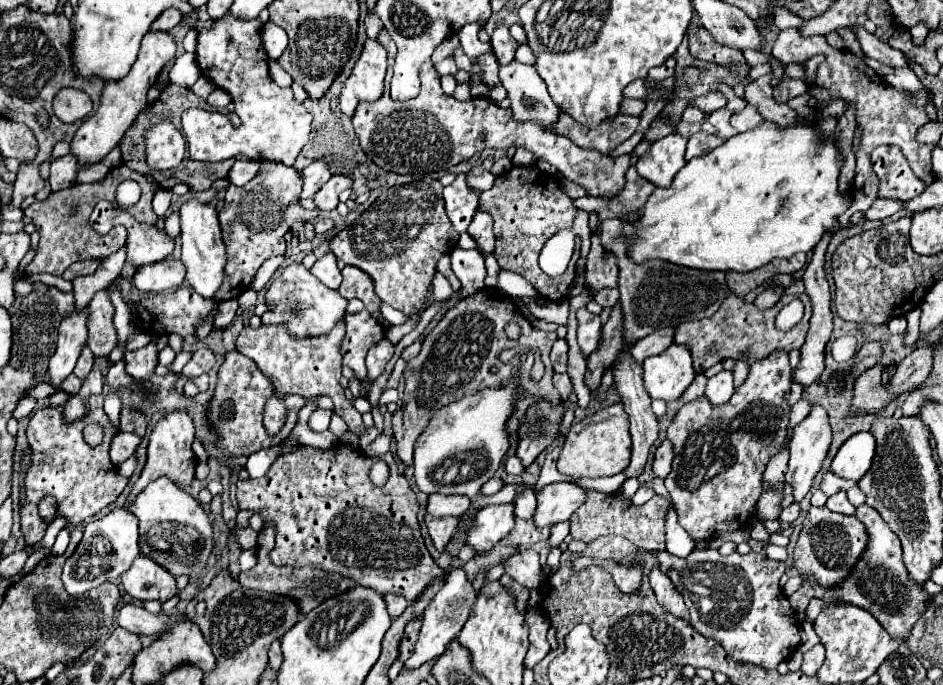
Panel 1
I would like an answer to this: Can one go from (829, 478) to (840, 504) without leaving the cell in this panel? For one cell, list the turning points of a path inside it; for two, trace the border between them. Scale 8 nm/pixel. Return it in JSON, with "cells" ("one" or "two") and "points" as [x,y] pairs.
{"cells":"two","points":[[827,498],[843,490],[847,492]]}

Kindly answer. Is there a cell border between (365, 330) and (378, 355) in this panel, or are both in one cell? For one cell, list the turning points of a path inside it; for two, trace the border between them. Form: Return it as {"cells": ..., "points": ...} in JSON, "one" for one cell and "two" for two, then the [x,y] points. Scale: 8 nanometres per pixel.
{"cells":"two","points":[[367,378],[368,368],[366,367],[365,362],[366,355],[368,354],[368,351],[372,348],[372,345],[379,343],[385,336]]}

